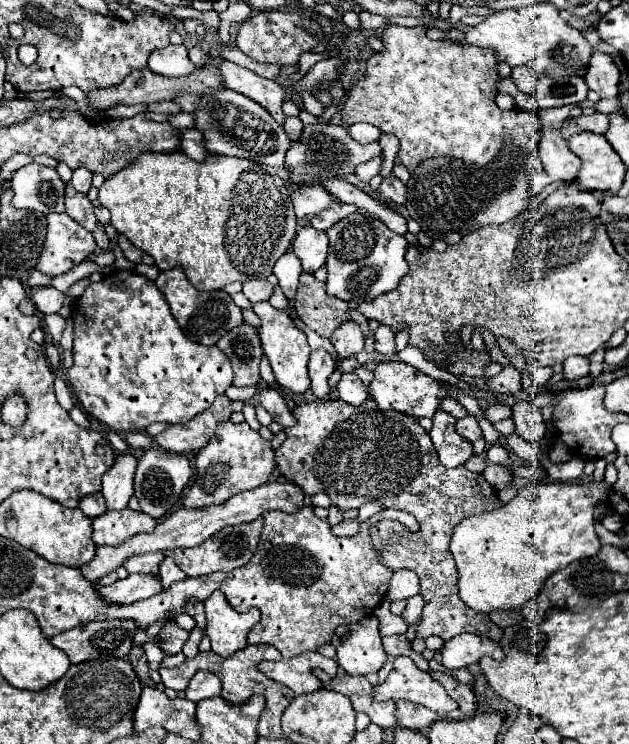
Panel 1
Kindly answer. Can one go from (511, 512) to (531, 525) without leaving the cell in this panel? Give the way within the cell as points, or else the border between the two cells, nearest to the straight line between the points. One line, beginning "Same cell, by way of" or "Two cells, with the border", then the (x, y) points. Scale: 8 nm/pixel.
Same cell, by way of (520, 520)

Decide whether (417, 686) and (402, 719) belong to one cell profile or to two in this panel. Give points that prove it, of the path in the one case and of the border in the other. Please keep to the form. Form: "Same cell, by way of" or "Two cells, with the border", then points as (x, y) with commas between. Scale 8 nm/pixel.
Two cells, with the border (395, 702), (405, 700), (411, 701), (411, 703), (418, 703), (442, 715), (442, 718)

